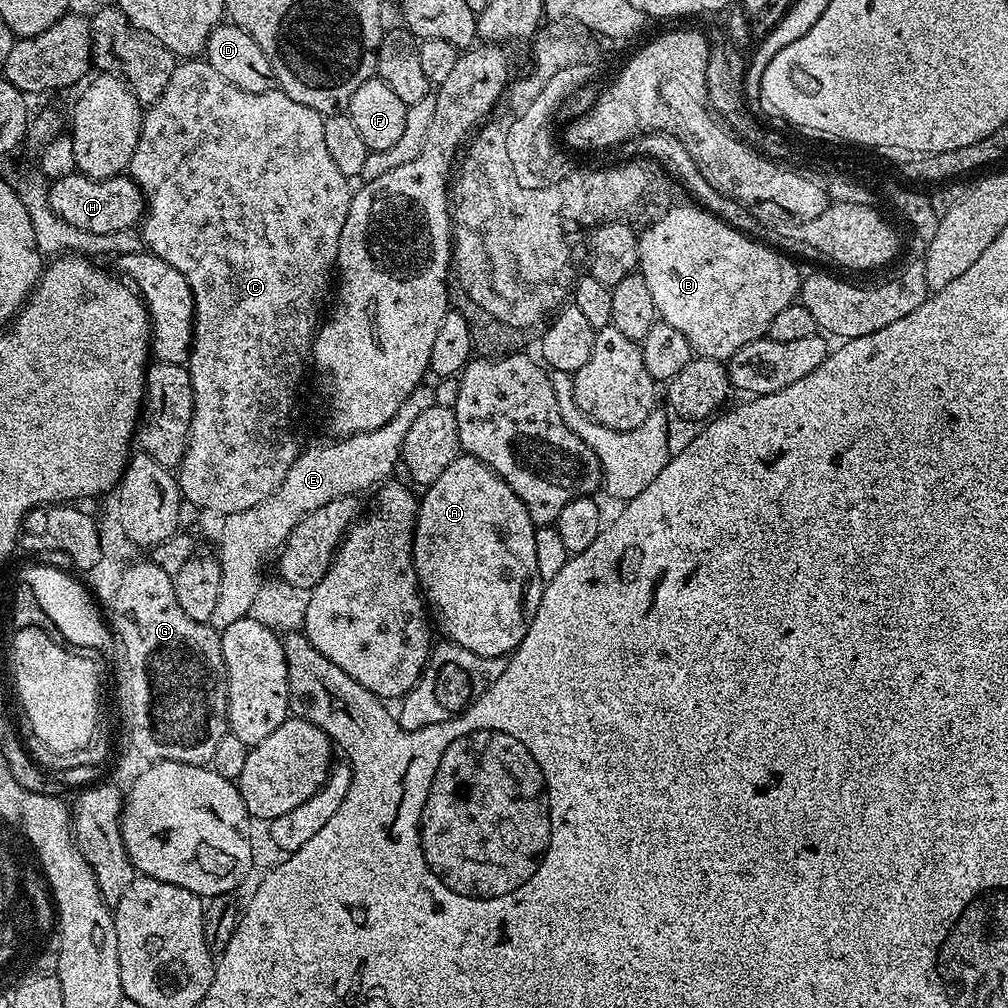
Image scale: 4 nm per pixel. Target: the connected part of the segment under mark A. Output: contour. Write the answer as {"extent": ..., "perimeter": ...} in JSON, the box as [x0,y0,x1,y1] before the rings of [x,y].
{"extent":[416,462,542,652],"perimeter":[[[454,462],[438,474],[432,483],[423,489],[420,497],[420,521],[416,531],[416,571],[422,581],[422,592],[428,595],[440,624],[449,641],[453,644],[461,644],[470,650],[482,650],[483,652],[504,652],[515,644],[516,639],[526,630],[530,618],[540,601],[542,582],[536,577],[534,570],[534,546],[532,545],[533,528],[526,522],[518,502],[514,500],[507,489],[503,488],[491,476],[485,474],[474,463]]]}

